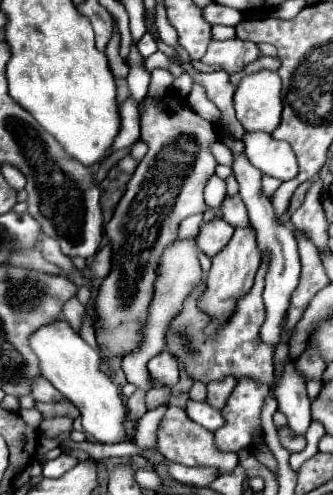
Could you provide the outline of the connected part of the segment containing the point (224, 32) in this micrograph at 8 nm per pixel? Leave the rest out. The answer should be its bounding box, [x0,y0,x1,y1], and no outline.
[212,25,236,40]

